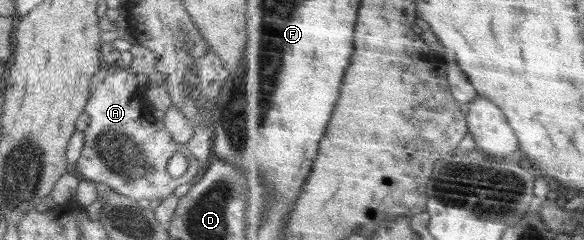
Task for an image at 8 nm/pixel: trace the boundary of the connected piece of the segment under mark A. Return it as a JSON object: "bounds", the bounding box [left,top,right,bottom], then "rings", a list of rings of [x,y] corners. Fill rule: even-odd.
{"bounds":[76,67,203,203],"rings":[[[103,67],[94,75],[88,103],[85,107],[91,122],[84,131],[84,145],[81,156],[76,163],[76,174],[82,179],[94,181],[96,184],[105,183],[109,188],[117,191],[120,195],[124,195],[124,197],[136,201],[148,199],[152,203],[153,201],[157,203],[174,194],[178,186],[197,180],[203,169],[192,152],[186,147],[186,144],[175,142],[170,132],[165,128],[164,122],[156,118],[149,103],[146,103],[143,98],[144,91],[145,85],[138,80],[133,71],[127,69],[114,70]],[[176,152],[186,156],[188,168],[183,176],[174,178],[168,174],[166,165]]]}

